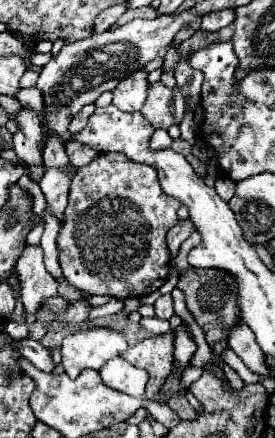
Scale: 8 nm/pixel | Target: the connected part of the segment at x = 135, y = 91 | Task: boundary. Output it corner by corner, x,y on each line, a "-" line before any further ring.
136,71
126,79
122,79
122,83
118,83
118,87
112,91
114,95
112,105
116,105
126,113
140,111
146,101
146,89
148,89
146,71

